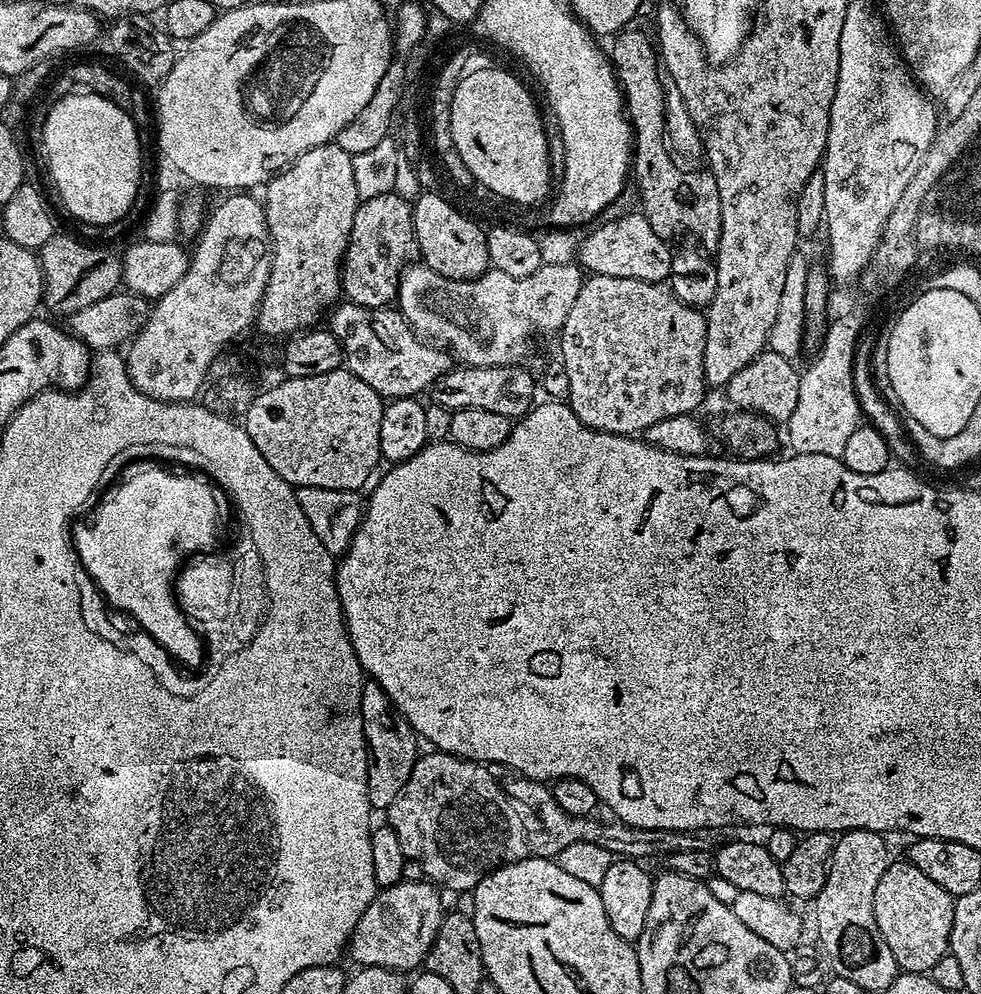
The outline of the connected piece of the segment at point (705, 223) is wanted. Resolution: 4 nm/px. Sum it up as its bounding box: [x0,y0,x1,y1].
[610,30,722,250]

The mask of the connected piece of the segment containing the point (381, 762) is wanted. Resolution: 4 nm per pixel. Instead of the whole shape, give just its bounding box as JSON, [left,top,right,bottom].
[360,679,418,810]

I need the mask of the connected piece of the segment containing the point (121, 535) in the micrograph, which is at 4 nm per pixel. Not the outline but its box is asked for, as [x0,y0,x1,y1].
[72,466,220,670]

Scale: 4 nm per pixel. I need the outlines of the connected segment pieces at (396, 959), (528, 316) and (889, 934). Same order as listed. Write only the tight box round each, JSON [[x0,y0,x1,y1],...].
[[347,879,446,974],[398,262,585,368],[874,858,955,973]]

